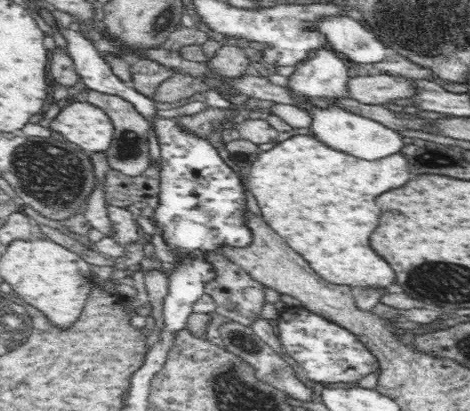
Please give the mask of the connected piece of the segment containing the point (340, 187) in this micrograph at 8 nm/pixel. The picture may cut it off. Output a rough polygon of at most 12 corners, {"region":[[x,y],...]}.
{"region":[[309,135],[261,151],[262,219],[335,285],[386,289],[375,197],[402,151],[365,161]]}

